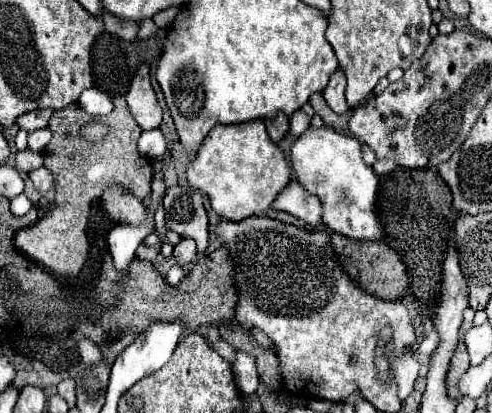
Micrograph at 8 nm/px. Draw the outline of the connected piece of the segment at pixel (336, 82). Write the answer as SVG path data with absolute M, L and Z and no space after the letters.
M336 68L336 72L330 76L328 86L324 88L324 98L328 102L328 106L336 112L336 114L344 114L350 110L346 98L344 98L344 90L346 90L346 76L342 72L342 68Z

